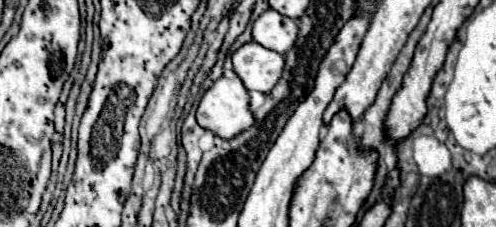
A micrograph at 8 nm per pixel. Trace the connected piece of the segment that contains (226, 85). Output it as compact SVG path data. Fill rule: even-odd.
M237 75L231 77L231 79L225 79L225 77L217 79L211 85L211 89L207 89L207 93L199 101L197 121L199 121L201 127L213 131L221 139L233 139L241 131L249 129L255 123L255 115L249 109L249 93L247 93L243 81Z

